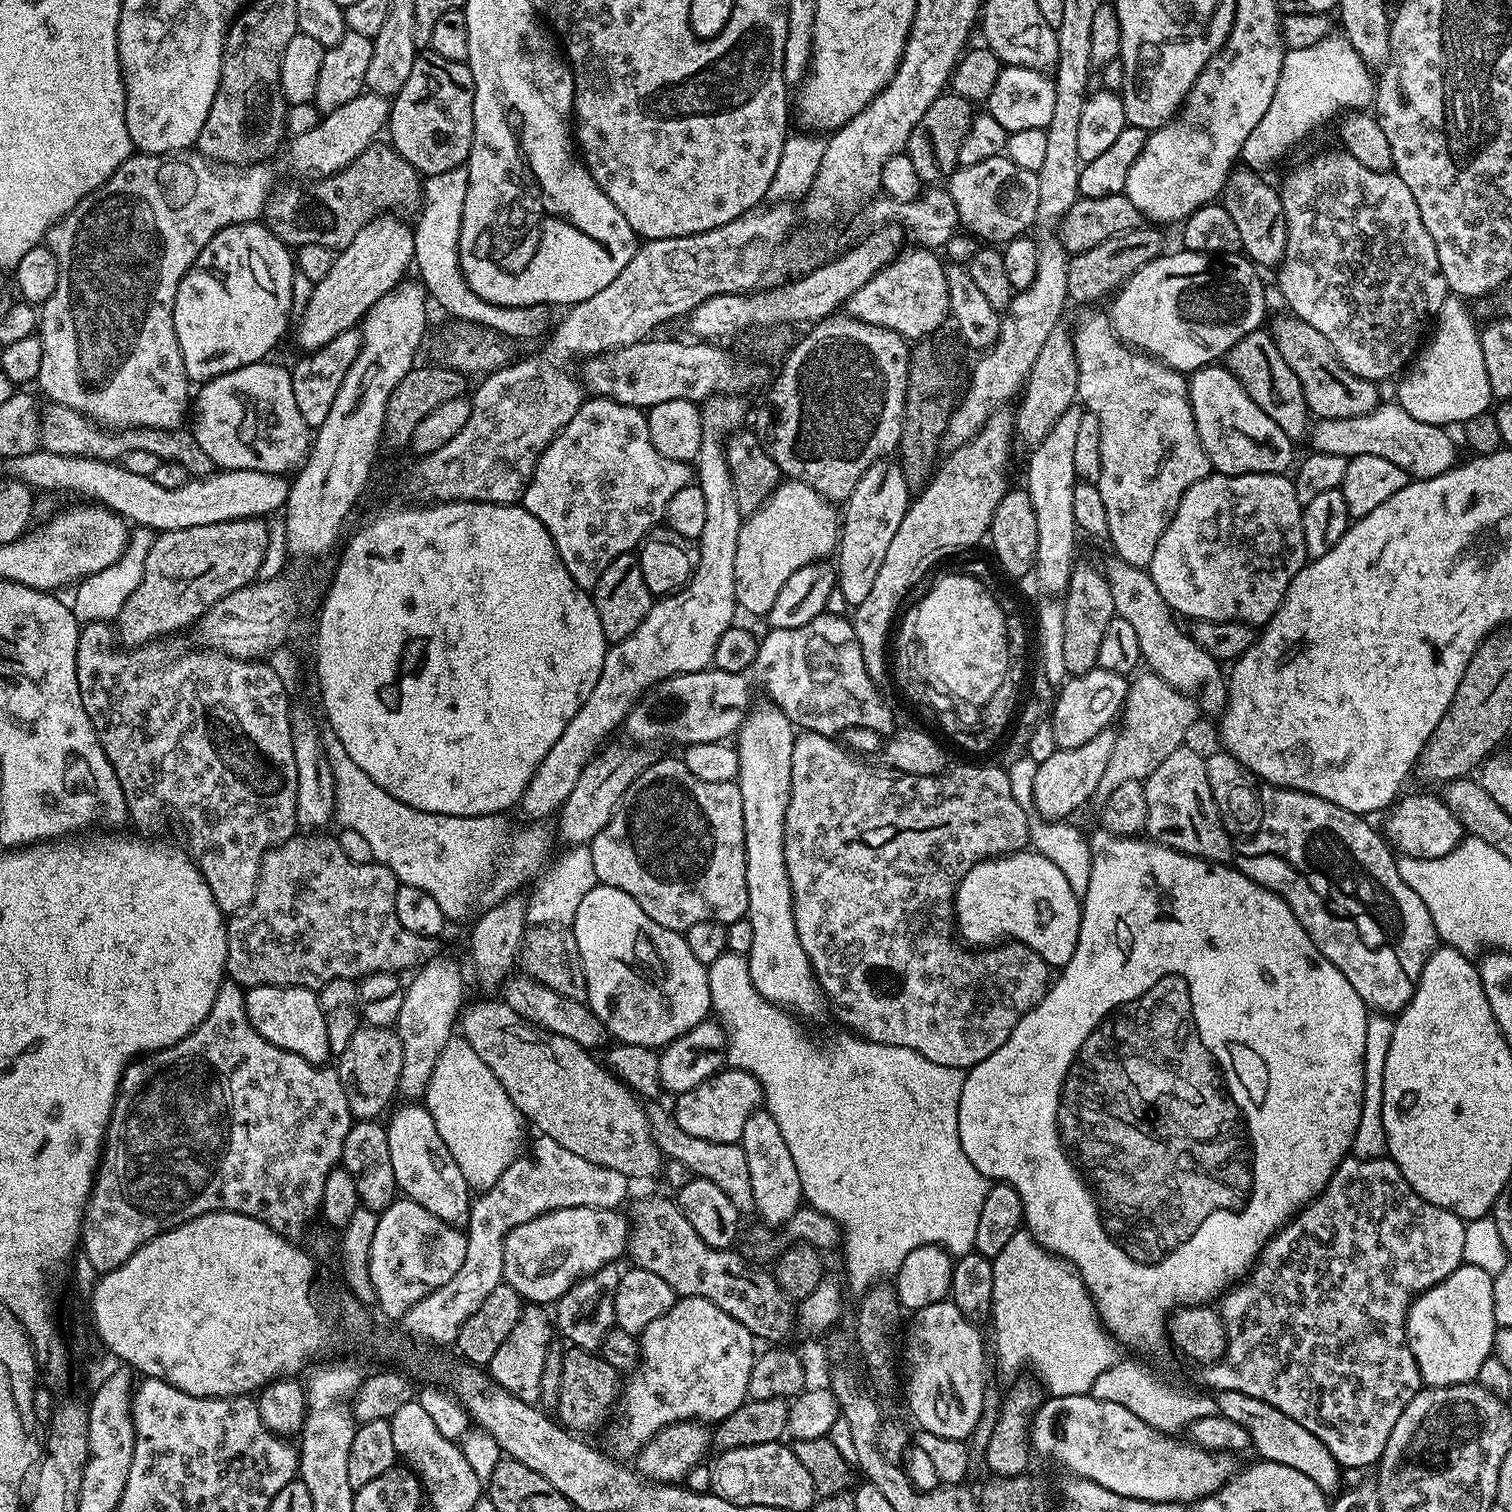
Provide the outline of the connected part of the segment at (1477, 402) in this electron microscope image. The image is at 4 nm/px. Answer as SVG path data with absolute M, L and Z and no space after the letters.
M1455 294L1444 299L1434 317L1432 337L1430 332L1426 343L1399 377L1401 380L1396 388L1395 403L1418 422L1460 426L1465 420L1488 412L1493 407L1490 378L1486 378L1486 362L1482 359L1480 328L1472 321L1472 312L1464 304L1467 303Z

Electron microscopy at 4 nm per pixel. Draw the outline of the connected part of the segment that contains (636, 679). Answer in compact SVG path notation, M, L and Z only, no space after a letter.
M721 394L702 404L700 421L704 437L700 455L694 461L694 476L706 501L706 522L698 541L700 557L694 574L680 591L657 599L634 634L615 641L609 647L602 662L602 674L598 674L598 682L594 682L590 698L586 698L578 714L570 718L570 726L562 730L562 738L550 746L550 754L542 758L524 795L520 797L519 811L533 816L536 819L533 821L544 822L540 820L559 811L566 798L570 798L570 790L574 790L578 774L582 774L584 767L597 755L600 742L623 725L632 707L644 699L645 692L671 676L705 671L712 664L718 638L733 627L735 620L732 619L738 613L734 594L734 554L738 551L738 530L742 517L738 510L738 498L734 498L724 441L743 425L740 423L744 420L744 408L736 400L739 399L735 395Z

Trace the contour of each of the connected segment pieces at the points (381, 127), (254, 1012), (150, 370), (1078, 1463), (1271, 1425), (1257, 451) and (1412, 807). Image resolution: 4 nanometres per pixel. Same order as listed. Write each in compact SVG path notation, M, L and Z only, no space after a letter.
M365 90L350 98L346 106L338 106L338 110L321 115L318 126L314 126L310 134L291 137L287 145L289 166L296 172L305 172L308 178L332 176L335 172L341 172L374 143L379 132L385 131L389 111L389 97L381 96L379 92Z
M273 984L249 988L244 994L244 1005L249 1022L254 1026L254 1030L258 1030L258 1034L262 1034L262 1038L266 1038L266 1042L270 1042L287 1052L298 1054L302 1058L306 1058L306 1062L311 1064L324 1066L329 1063L328 1056L333 1055L333 1050L326 1038L326 1022L322 1018L320 997L313 989L283 988Z
M185 150L182 152L164 152L161 156L151 154L133 154L129 156L126 162L122 162L122 166L118 166L118 170L114 170L114 174L108 181L92 191L89 196L82 198L82 202L78 202L78 206L74 206L74 210L70 210L65 216L56 223L46 237L46 246L52 251L56 257L56 269L58 270L58 282L54 286L54 294L50 294L50 298L38 312L38 335L42 342L42 366L38 377L38 385L42 391L48 395L47 399L53 404L61 404L62 406L70 406L74 410L78 410L84 416L89 416L95 420L97 424L105 425L109 428L137 428L138 426L150 426L151 428L161 428L162 430L170 430L171 428L185 427L186 421L190 416L190 392L188 396L188 387L190 381L186 374L186 366L182 362L182 350L178 346L178 334L174 334L174 298L178 294L178 286L180 280L190 270L192 263L198 258L198 254L202 254L202 250L206 246L206 242L210 242L210 238L214 238L214 234L221 232L226 226L234 226L235 224L250 224L259 221L264 214L264 207L268 204L268 198L272 195L277 187L276 172L271 168L271 163L261 162L259 164L215 164L213 161L200 155L196 150Z
M1090 1394L1087 1396L1048 1396L1044 1403L1040 1405L1036 1415L1032 1418L1032 1427L1030 1429L1030 1448L1033 1453L1036 1452L1040 1456L1045 1456L1048 1460L1057 1460L1066 1471L1072 1472L1073 1477L1089 1480L1098 1486L1102 1486L1106 1490L1110 1490L1114 1494L1122 1494L1126 1498L1134 1498L1135 1500L1149 1500L1155 1504L1190 1504L1193 1500L1200 1500L1204 1496L1214 1494L1227 1482L1231 1480L1237 1471L1238 1464L1235 1464L1233 1457L1228 1454L1217 1454L1215 1452L1207 1452L1205 1448L1199 1448L1197 1444L1191 1442L1183 1442L1179 1444L1175 1435L1160 1432L1154 1426L1150 1426L1146 1422L1142 1422L1142 1418L1138 1418L1138 1414L1130 1414L1130 1410L1126 1410L1126 1406L1118 1406L1116 1402L1102 1402L1098 1398L1094 1398Z
M1236 1398L1233 1404L1227 1404L1227 1399L1217 1399L1216 1405L1221 1416L1239 1425L1248 1432L1251 1447L1259 1453L1263 1460L1278 1462L1279 1465L1298 1470L1306 1477L1310 1478L1325 1494L1335 1493L1342 1484L1342 1469L1337 1460L1330 1454L1326 1446L1319 1442L1306 1430L1304 1426L1294 1422L1292 1418L1286 1417L1276 1407L1261 1400L1249 1400L1247 1398Z
M1226 366L1200 368L1187 377L1188 397L1198 426L1198 438L1217 473L1237 476L1247 472L1287 473L1293 467L1294 441L1282 434L1282 426L1246 394L1242 382Z
M1401 795L1392 805L1387 816L1388 821L1385 822L1384 828L1382 827L1383 835L1397 853L1410 858L1419 860L1442 858L1453 852L1466 835L1464 827L1460 825L1460 819L1453 814L1450 806L1444 804L1439 795Z

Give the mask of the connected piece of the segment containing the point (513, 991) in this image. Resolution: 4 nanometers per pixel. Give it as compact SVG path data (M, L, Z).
M527 974L520 976L509 975L502 985L503 1003L514 1010L514 1014L526 1021L528 1024L538 1026L550 1034L558 1034L562 1038L570 1038L570 1042L578 1042L578 1046L589 1050L596 1050L603 1040L606 1040L606 1033L603 1022L592 1013L583 1000L566 998L558 994L558 990L550 990L550 986L542 986L542 982L532 979Z

